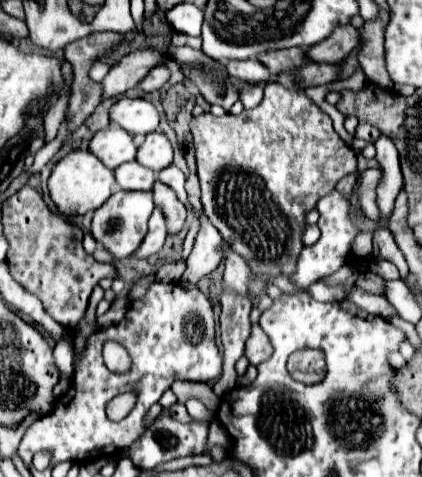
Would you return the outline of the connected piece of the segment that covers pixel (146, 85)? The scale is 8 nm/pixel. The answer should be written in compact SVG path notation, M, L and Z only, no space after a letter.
M160 65L160 67L154 67L138 87L144 91L158 91L168 81L168 77L170 77L170 71L164 65Z

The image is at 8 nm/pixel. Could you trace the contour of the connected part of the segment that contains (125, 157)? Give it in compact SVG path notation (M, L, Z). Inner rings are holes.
M116 125L98 131L92 137L88 149L110 169L116 169L118 165L136 157L136 145L132 141L132 135L128 135L122 127Z

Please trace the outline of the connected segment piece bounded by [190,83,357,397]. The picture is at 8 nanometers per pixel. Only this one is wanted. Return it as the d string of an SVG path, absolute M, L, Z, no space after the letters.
M268 83L264 87L264 99L256 109L244 109L240 115L226 113L224 117L202 113L200 117L194 117L190 121L190 131L194 137L204 213L212 221L212 225L220 231L220 235L232 245L234 253L242 255L248 261L250 269L254 271L254 279L248 283L246 297L240 297L230 289L222 289L220 293L220 305L222 305L220 331L222 331L222 347L224 347L224 373L222 373L222 379L218 379L212 387L214 393L220 397L226 391L236 387L238 375L234 371L234 363L244 355L244 343L250 335L252 301L258 299L268 289L266 279L270 275L290 277L292 271L296 271L296 261L304 247L302 233L306 227L306 213L316 207L318 199L330 193L336 185L336 191L350 201L352 187L357 180L357 174L354 173L356 155L334 131L332 119L312 99L308 99L304 91L290 91L280 87L278 83Z

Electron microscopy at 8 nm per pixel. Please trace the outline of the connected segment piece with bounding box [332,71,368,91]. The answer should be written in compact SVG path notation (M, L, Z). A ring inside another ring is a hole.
M356 71L352 77L348 79L342 79L340 83L334 83L334 91L342 91L342 89L352 89L352 91L358 91L362 87L368 85L368 77L362 73L362 71Z

